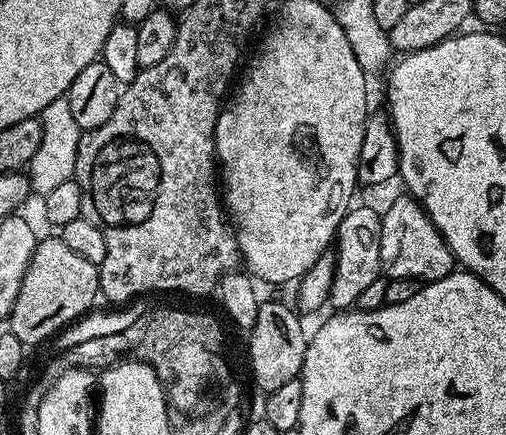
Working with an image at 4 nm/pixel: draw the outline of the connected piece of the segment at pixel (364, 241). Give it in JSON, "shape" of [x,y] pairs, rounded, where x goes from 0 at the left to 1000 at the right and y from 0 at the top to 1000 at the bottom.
{"shape":[[[700,469],[670,513],[662,547],[662,641],[654,646],[650,701],[666,715],[690,715],[704,703],[713,671],[743,637],[755,634],[749,595],[749,540],[753,538],[753,490],[729,471]]]}

